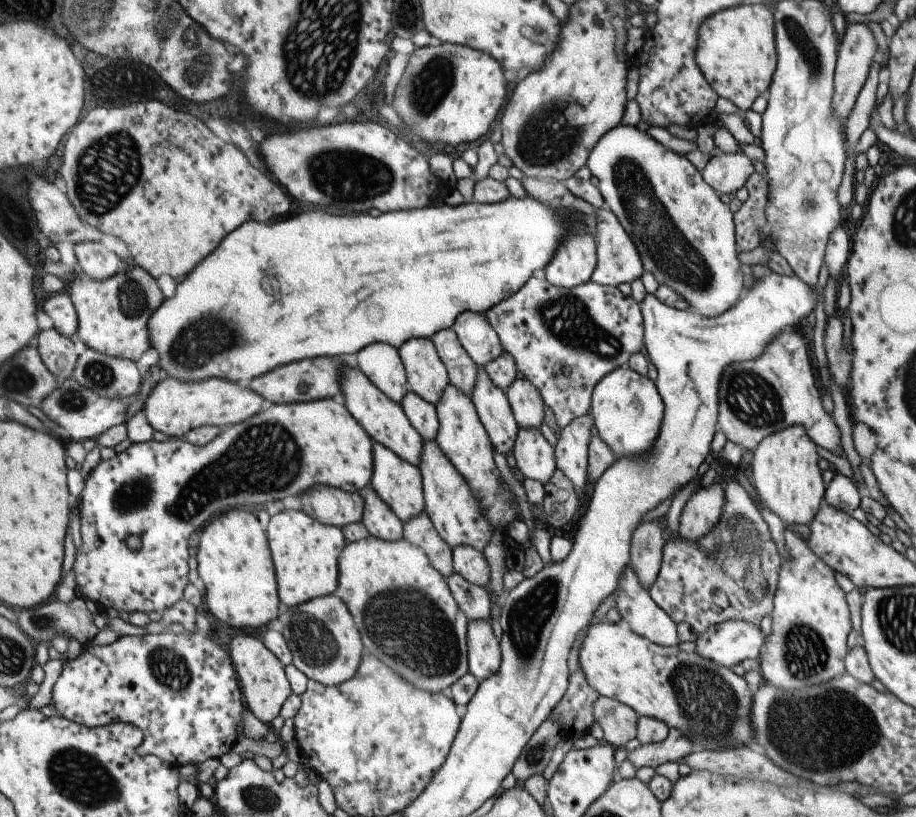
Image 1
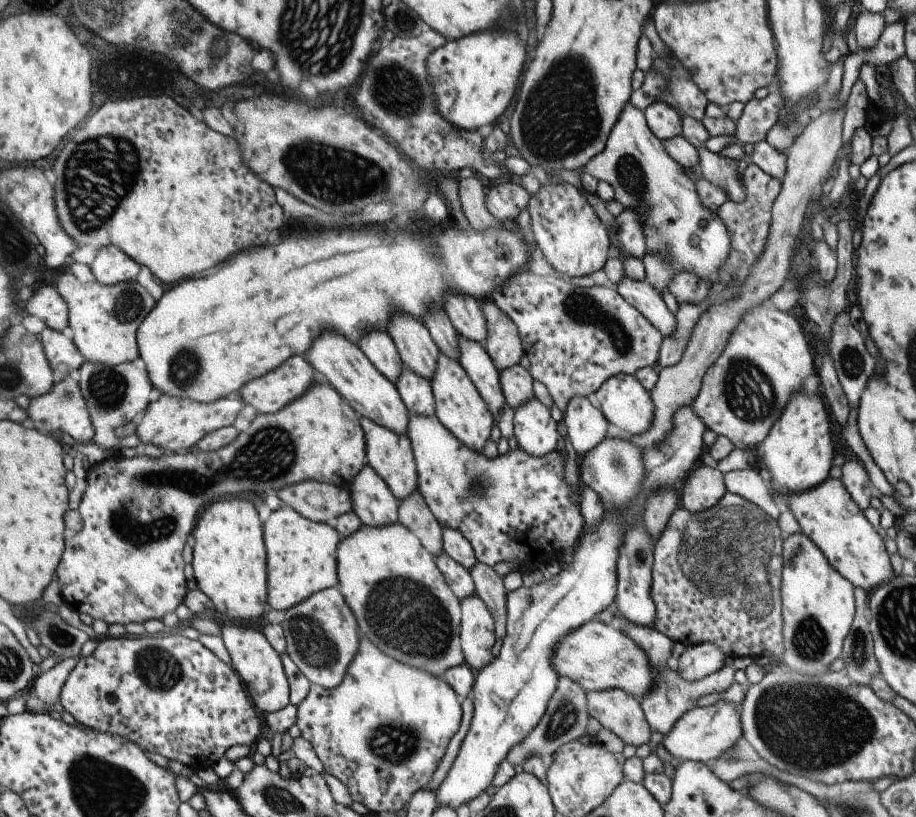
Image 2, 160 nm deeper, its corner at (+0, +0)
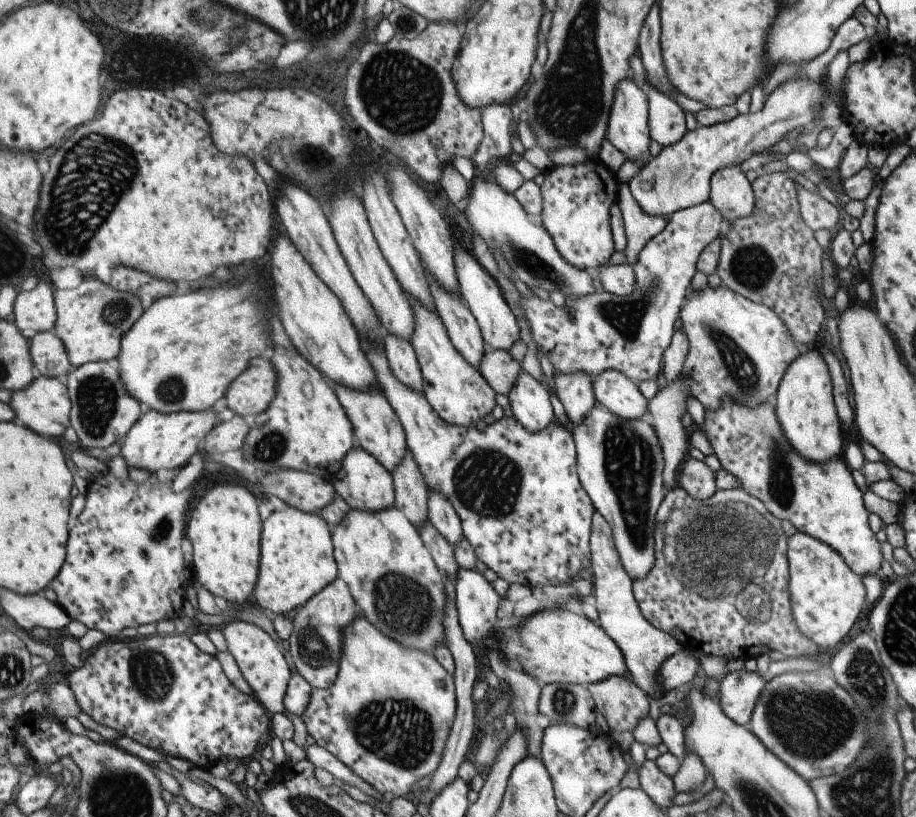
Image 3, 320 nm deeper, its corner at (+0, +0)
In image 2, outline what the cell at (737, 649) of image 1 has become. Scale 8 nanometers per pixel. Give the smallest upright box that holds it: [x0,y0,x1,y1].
[673,642,727,682]

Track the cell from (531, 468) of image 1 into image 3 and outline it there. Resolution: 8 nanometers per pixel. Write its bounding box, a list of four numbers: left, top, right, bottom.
[506,369,555,430]

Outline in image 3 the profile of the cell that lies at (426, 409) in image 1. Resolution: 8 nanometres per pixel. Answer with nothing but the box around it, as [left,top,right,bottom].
[384,332,422,392]

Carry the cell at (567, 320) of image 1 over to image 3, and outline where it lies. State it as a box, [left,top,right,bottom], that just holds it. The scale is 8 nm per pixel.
[521,201,723,384]

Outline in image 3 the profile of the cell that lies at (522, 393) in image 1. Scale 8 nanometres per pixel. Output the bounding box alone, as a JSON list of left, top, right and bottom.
[478,348,521,394]

